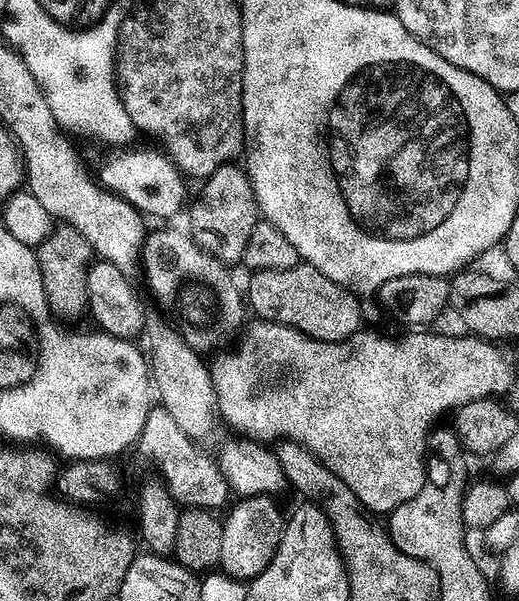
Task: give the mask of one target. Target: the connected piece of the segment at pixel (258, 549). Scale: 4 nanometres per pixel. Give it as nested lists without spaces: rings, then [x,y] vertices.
[[[248,495],[237,500],[238,504],[222,519],[220,537],[220,555],[217,566],[221,574],[234,580],[249,581],[255,579],[272,561],[280,545],[284,526],[284,511],[277,507],[269,495]]]

